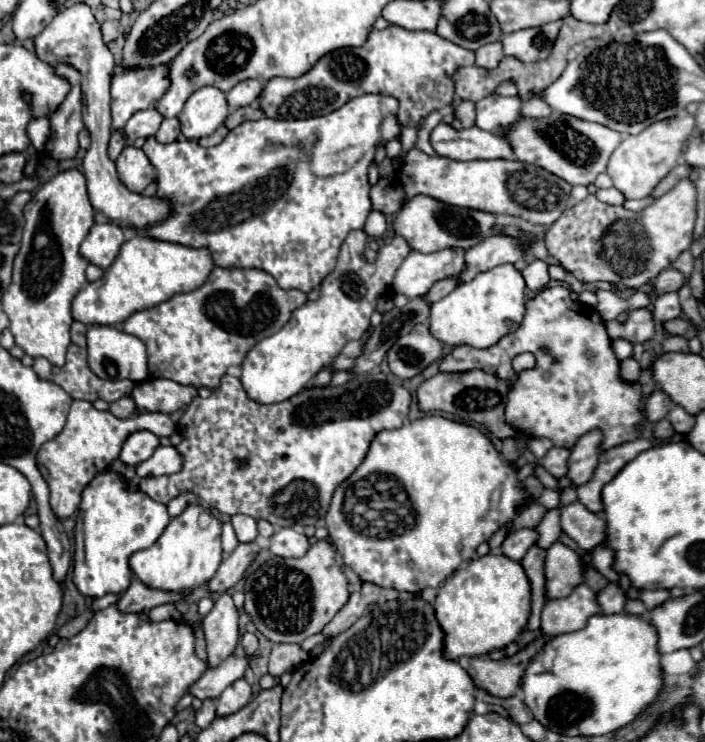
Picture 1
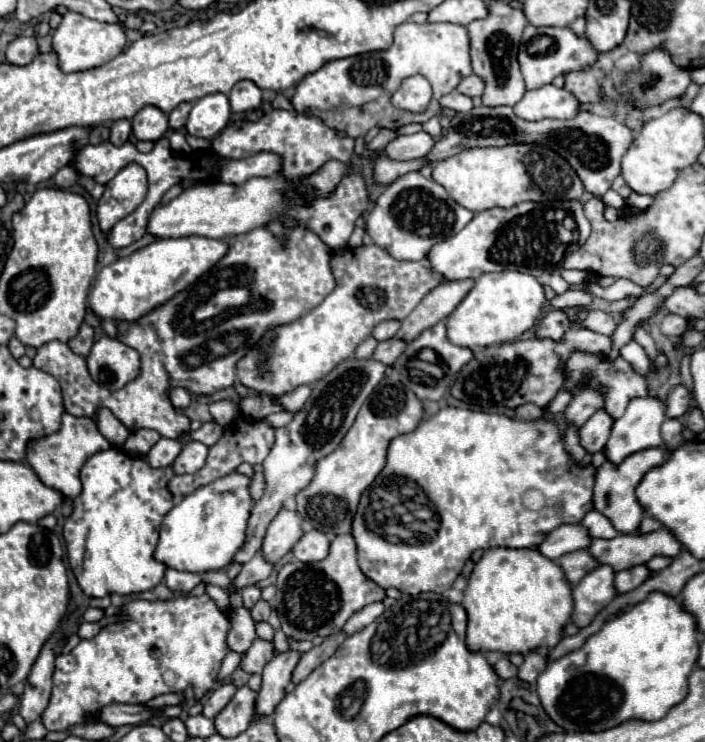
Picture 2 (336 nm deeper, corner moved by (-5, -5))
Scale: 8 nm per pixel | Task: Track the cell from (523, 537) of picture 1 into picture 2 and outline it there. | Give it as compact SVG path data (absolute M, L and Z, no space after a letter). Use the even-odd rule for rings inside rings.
M579 523L559 525L557 529L553 529L553 533L549 533L549 537L545 537L545 541L537 549L547 559L557 559L565 553L587 549L589 543L591 543L591 537L587 535L587 529L583 525Z

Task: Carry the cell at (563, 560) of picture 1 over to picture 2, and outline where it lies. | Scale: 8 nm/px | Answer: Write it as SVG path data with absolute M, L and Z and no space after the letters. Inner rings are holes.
M661 529L647 535L617 535L615 539L593 539L587 551L599 565L609 565L617 573L647 563L653 555L675 557L679 555L681 545L667 529Z

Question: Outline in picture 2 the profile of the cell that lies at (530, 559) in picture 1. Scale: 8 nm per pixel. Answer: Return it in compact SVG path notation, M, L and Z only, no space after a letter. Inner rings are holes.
M573 551L573 553L565 553L563 557L557 559L557 565L563 569L565 579L571 585L577 585L589 571L593 571L599 563L585 551Z

